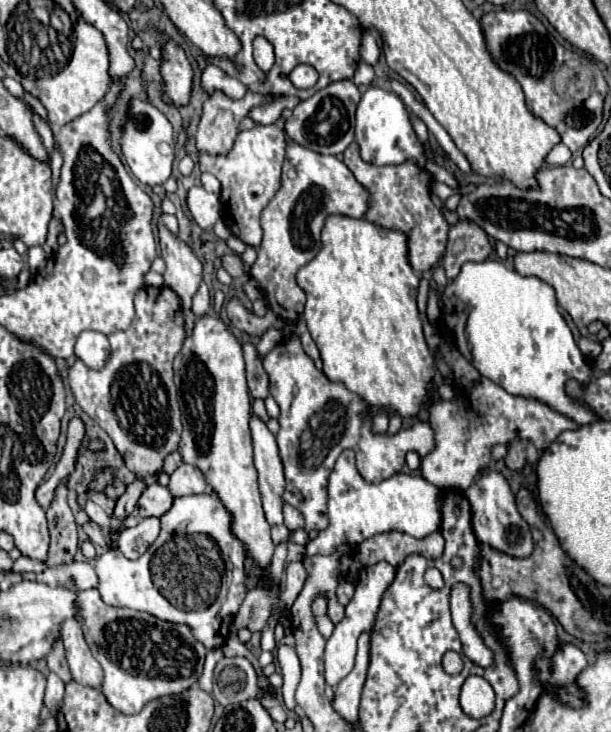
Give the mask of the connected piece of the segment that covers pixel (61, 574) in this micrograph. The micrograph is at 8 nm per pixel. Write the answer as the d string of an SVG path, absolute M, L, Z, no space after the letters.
M71 561L57 567L49 567L43 573L25 573L23 579L41 581L47 585L63 585L73 589L97 587L97 573L89 561Z

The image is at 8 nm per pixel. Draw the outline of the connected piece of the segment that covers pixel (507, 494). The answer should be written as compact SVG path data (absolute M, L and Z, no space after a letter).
M485 473L481 479L477 479L467 491L465 497L471 503L471 527L473 533L481 537L483 543L489 543L493 549L513 555L513 557L529 557L533 551L533 541L531 541L531 531L527 521L519 515L515 497L509 489L507 479L501 473Z

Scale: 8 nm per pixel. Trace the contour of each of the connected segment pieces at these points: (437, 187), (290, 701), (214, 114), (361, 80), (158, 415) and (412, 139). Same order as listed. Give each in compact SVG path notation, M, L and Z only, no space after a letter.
M441 182L432 183L432 192L437 195L441 200L445 201L449 196L457 194L459 188L452 188Z
M279 645L277 649L277 661L281 665L281 675L283 675L283 703L287 709L295 709L295 689L299 685L301 677L301 665L295 649L289 645Z
M223 93L211 95L203 103L195 143L197 151L209 155L227 155L239 133L239 121L257 105L269 103L273 97L247 93L241 101L231 101Z
M359 63L355 71L353 82L356 85L370 85L375 77L375 72L372 66L365 63Z
M141 287L135 295L135 319L127 331L117 331L109 337L111 359L105 369L93 371L83 361L75 361L69 367L69 387L77 405L97 421L113 439L117 451L123 455L127 467L137 477L161 473L165 455L177 449L181 435L181 411L177 403L177 387L173 383L173 359L181 351L185 341L183 313L179 297L169 287Z
M369 87L365 95L361 97L361 103L357 107L357 119L355 119L355 141L359 143L361 159L373 165L401 165L405 161L413 161L419 167L425 167L425 153L421 143L417 141L417 135L411 127L409 113L393 91L385 91L381 87Z

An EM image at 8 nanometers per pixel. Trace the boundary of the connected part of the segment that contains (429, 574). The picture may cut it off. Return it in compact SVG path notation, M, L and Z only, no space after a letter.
M431 567L425 572L425 581L432 589L441 589L443 587L443 578L441 573L435 568Z

